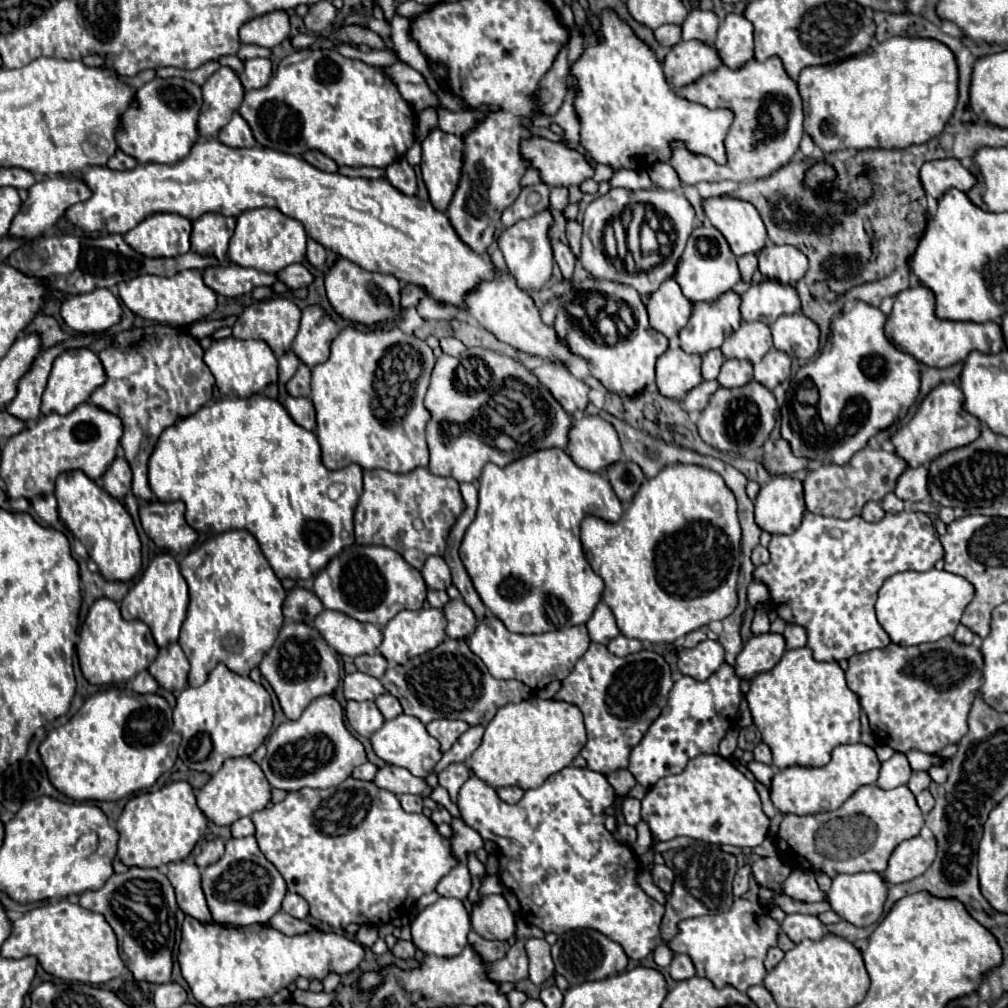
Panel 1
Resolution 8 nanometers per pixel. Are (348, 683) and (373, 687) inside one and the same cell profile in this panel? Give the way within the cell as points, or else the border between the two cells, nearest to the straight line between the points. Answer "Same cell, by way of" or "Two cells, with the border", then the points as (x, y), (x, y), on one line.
Same cell, by way of (361, 679)

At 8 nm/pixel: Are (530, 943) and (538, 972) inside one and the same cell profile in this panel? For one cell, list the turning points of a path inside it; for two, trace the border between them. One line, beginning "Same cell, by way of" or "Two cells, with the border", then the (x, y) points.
Same cell, by way of (533, 958)

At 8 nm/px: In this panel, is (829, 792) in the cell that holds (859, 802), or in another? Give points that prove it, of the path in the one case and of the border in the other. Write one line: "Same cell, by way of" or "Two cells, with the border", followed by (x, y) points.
Two cells, with the border (784, 815), (793, 813), (794, 815), (804, 816), (837, 810), (861, 786), (876, 785)

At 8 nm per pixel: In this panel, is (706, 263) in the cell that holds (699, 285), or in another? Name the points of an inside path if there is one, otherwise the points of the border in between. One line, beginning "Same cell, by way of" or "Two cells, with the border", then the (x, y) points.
Same cell, by way of (704, 274)

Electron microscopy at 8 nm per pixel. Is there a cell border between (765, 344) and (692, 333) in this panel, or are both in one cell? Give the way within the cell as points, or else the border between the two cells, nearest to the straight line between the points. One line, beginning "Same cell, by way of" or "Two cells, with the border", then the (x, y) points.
Two cells, with the border (721, 349), (723, 342), (726, 340), (726, 337), (730, 335), (730, 333), (736, 332), (740, 328), (740, 323), (742, 322), (742, 319)

